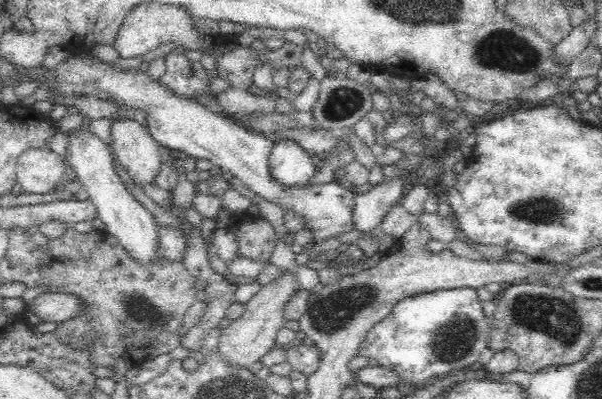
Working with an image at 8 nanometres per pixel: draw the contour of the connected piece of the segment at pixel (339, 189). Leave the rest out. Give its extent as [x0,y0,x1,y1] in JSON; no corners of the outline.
[16,50,355,244]

